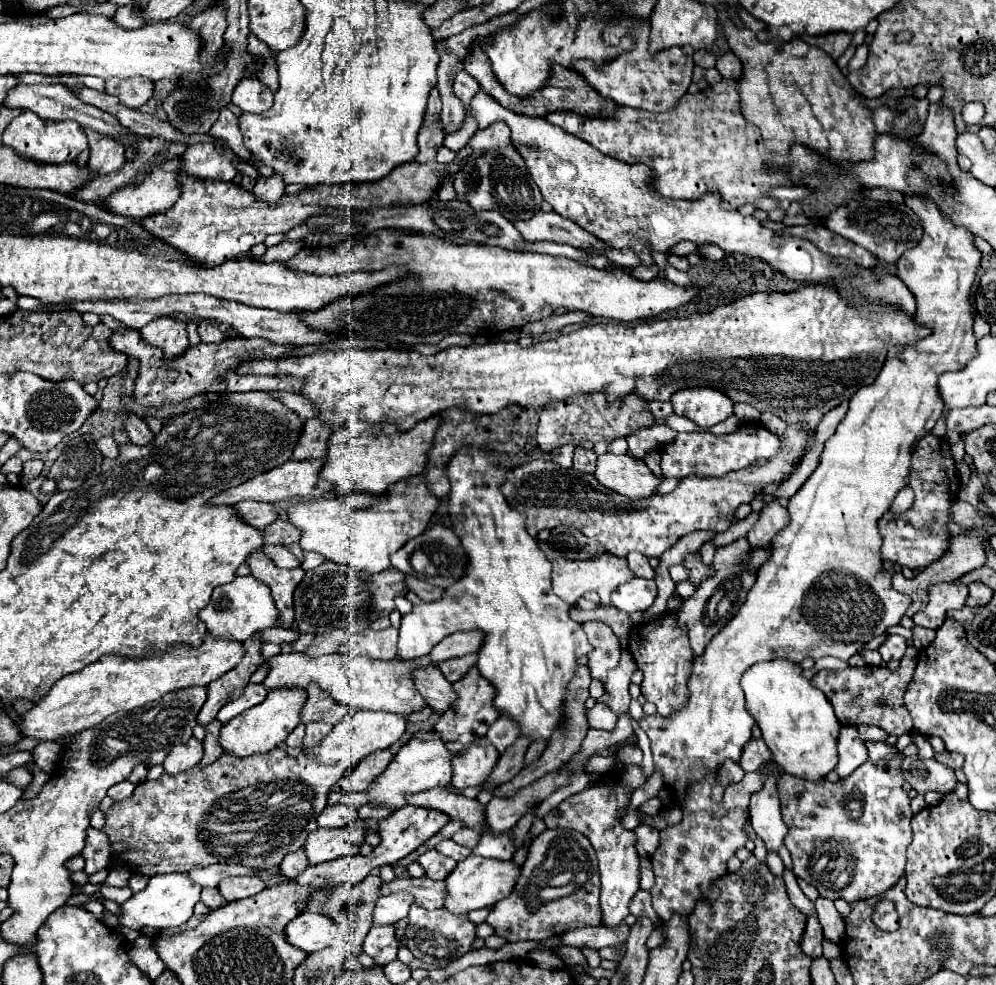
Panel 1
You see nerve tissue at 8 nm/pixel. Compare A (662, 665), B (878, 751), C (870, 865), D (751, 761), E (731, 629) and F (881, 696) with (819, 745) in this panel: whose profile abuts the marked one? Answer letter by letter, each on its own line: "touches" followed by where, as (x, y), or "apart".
A: apart
B: apart
C: touches (800, 777)
D: touches (767, 747)
E: touches (750, 667)
F: touches (828, 701)

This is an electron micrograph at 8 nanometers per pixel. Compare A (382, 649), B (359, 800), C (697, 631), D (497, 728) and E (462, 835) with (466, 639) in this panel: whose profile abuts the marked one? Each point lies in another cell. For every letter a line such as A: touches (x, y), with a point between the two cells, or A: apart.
A: apart
B: apart
C: apart
D: apart
E: apart

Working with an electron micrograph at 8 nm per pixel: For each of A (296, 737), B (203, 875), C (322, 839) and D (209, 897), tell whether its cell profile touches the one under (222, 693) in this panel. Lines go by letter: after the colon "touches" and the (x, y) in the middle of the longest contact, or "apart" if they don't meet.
A: apart
B: apart
C: apart
D: apart

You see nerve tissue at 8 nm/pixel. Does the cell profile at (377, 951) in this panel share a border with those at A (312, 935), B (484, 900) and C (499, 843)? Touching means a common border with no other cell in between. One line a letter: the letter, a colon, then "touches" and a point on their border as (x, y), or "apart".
A: apart
B: apart
C: apart

